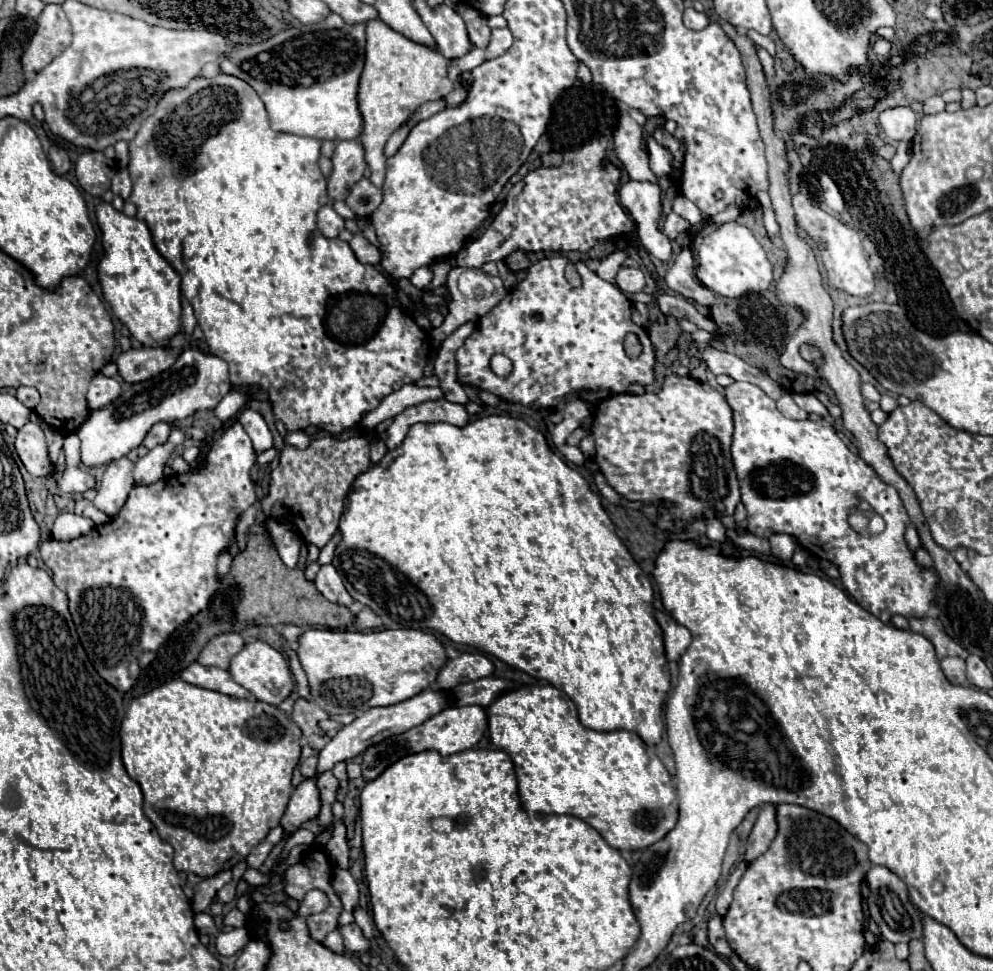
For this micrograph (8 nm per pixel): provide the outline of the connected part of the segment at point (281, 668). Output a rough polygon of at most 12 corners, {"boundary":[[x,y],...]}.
{"boundary":[[245,645],[229,673],[259,701],[279,705],[295,687],[287,657]]}

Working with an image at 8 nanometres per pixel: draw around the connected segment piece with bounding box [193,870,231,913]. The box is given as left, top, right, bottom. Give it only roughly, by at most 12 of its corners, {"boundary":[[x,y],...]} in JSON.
{"boundary":[[231,870],[201,879],[195,887],[193,909],[209,907],[217,891],[231,881]]}

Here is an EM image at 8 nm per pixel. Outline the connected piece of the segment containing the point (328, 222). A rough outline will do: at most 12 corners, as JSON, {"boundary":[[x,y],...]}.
{"boundary":[[331,205],[319,209],[317,225],[329,239],[345,229]]}

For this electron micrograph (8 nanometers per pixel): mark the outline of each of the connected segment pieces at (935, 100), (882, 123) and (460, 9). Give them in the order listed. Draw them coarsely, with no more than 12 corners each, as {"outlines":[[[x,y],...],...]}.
{"outlines":[[[929,97],[923,103],[927,115],[941,113],[945,101],[941,97]],[[911,107],[885,109],[879,127],[887,137],[911,141],[915,113]],[[457,5],[471,43],[485,49],[491,29],[471,5]]]}

